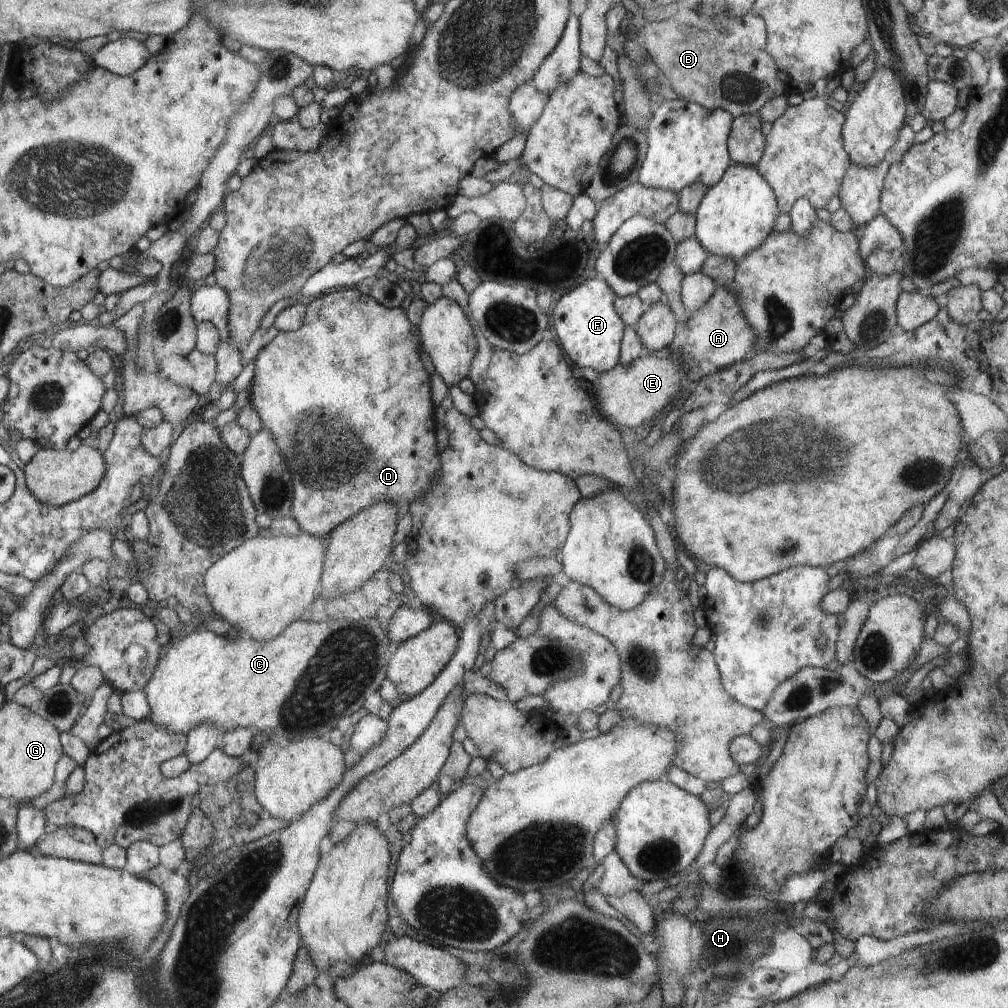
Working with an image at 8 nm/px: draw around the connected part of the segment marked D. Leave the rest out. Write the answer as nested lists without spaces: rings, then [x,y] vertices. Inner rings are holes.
[[[341,289],[339,292],[330,292],[316,298],[310,304],[306,304],[304,324],[294,330],[294,332],[281,332],[258,352],[254,363],[254,378],[252,378],[250,391],[250,403],[256,408],[256,414],[260,416],[262,426],[274,436],[274,442],[278,450],[282,452],[282,458],[286,460],[290,470],[298,470],[292,474],[294,478],[293,490],[293,519],[298,522],[301,532],[312,534],[312,536],[322,536],[326,539],[327,535],[338,527],[338,524],[346,522],[362,512],[364,508],[374,506],[376,502],[390,500],[396,504],[412,504],[426,488],[432,486],[432,482],[440,474],[440,458],[438,458],[438,448],[436,448],[436,422],[434,422],[434,404],[430,398],[430,374],[424,368],[424,362],[420,358],[420,340],[412,332],[412,322],[408,320],[407,314],[400,307],[385,308],[370,298],[370,295],[362,295],[357,289]],[[310,416],[318,416],[320,428],[326,428],[328,432],[314,432],[308,428],[306,422],[310,424]]]

